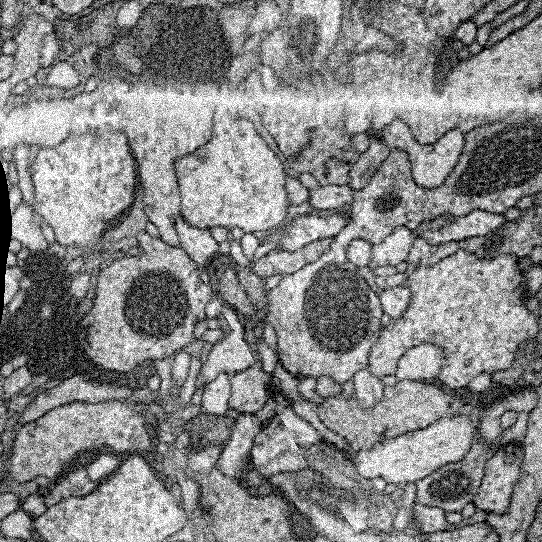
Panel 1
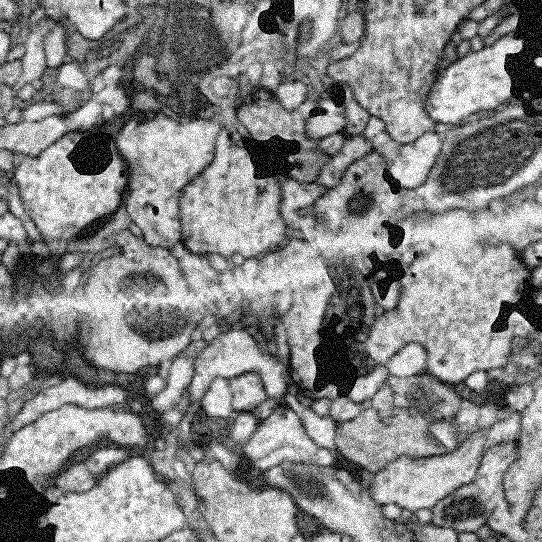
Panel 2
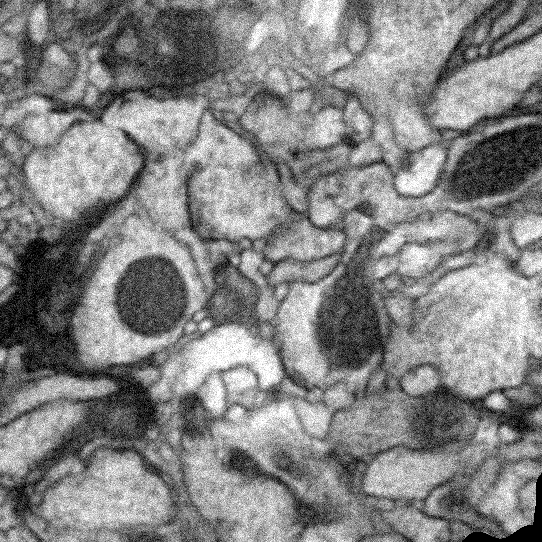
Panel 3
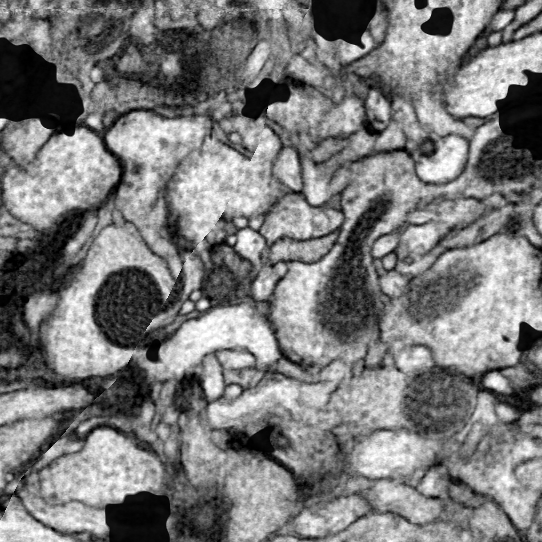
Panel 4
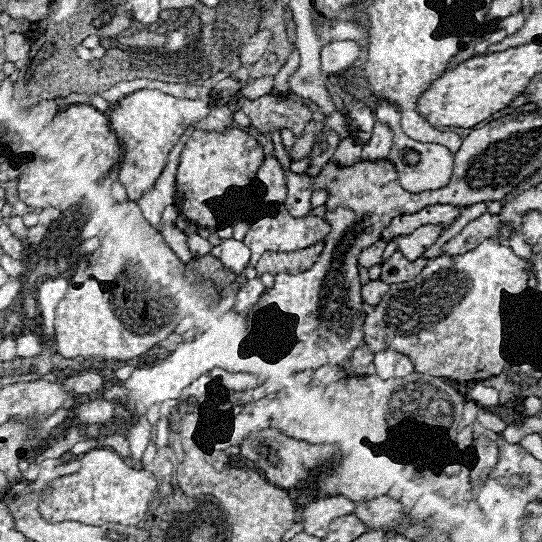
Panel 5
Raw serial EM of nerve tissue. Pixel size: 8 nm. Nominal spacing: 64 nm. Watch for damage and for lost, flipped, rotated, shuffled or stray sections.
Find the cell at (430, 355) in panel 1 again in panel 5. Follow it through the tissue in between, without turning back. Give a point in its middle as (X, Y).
(390, 365)

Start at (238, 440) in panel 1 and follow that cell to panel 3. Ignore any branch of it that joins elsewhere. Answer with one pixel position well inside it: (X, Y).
(237, 414)

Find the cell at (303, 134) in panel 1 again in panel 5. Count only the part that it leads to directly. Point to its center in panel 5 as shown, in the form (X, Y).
(268, 115)

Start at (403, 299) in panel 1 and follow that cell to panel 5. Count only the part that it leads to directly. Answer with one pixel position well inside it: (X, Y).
(372, 292)

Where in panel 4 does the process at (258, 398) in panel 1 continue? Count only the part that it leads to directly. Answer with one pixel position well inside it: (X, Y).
(229, 360)

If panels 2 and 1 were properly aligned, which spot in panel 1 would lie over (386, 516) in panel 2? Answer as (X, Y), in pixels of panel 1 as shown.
(370, 491)

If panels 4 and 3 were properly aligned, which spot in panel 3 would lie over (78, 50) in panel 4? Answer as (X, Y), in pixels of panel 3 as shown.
(75, 30)

